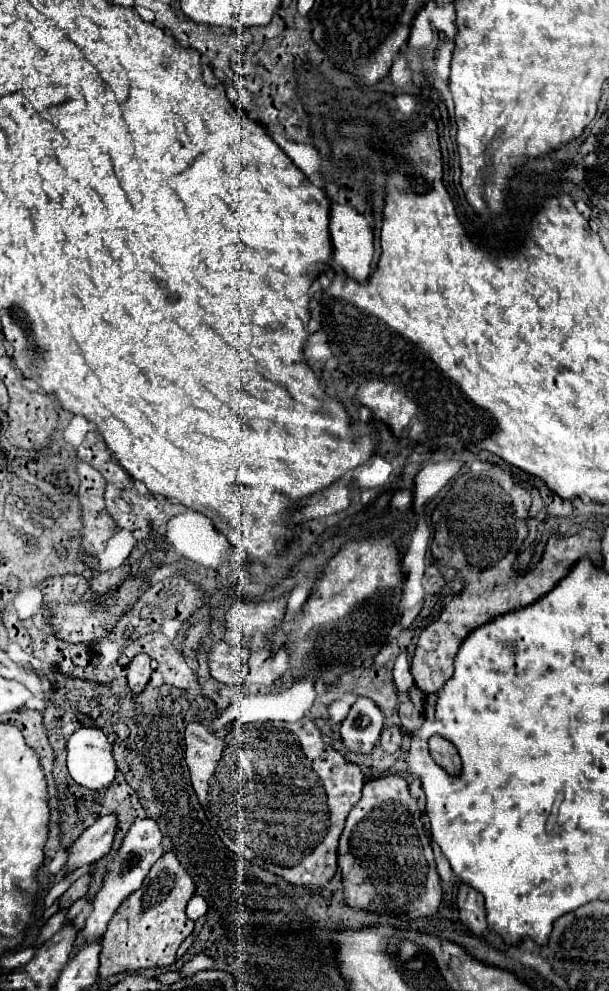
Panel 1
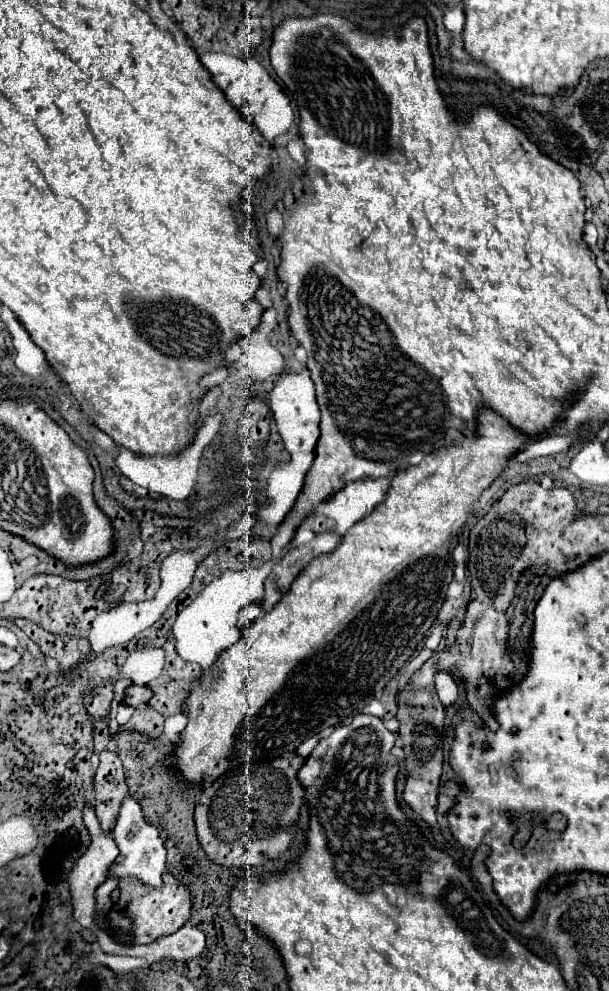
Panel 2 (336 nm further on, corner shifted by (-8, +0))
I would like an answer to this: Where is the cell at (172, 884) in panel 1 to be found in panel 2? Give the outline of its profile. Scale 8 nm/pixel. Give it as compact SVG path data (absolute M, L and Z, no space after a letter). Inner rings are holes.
M169 871L163 875L161 889L149 889L135 879L121 879L119 883L121 897L107 913L107 925L113 933L123 933L133 943L151 943L161 935L179 931L191 917L191 891L187 885L179 883Z

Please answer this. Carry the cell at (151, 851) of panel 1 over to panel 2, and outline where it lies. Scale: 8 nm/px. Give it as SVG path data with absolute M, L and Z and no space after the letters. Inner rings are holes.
M127 797L123 801L123 807L119 811L117 817L117 825L113 831L113 839L119 847L119 857L113 861L113 865L109 867L107 875L115 877L115 879L123 879L123 877L133 877L137 881L141 881L147 887L161 887L163 879L163 871L165 871L165 859L167 859L167 849L163 845L163 839L157 831L157 827L153 827L151 823L145 821L139 803L133 797Z

